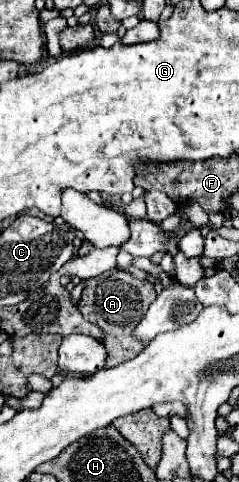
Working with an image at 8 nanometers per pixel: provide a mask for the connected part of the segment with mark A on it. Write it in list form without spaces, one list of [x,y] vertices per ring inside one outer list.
[[[118,267],[106,271],[98,277],[86,279],[84,283],[86,285],[82,291],[82,299],[78,301],[78,309],[84,315],[84,319],[96,323],[104,331],[102,343],[104,343],[106,353],[108,353],[104,367],[106,369],[116,367],[122,361],[136,357],[144,349],[144,345],[132,337],[132,329],[140,321],[140,317],[144,315],[148,305],[156,299],[154,285],[150,281],[140,281],[140,279],[132,277],[128,271],[122,271]]]

